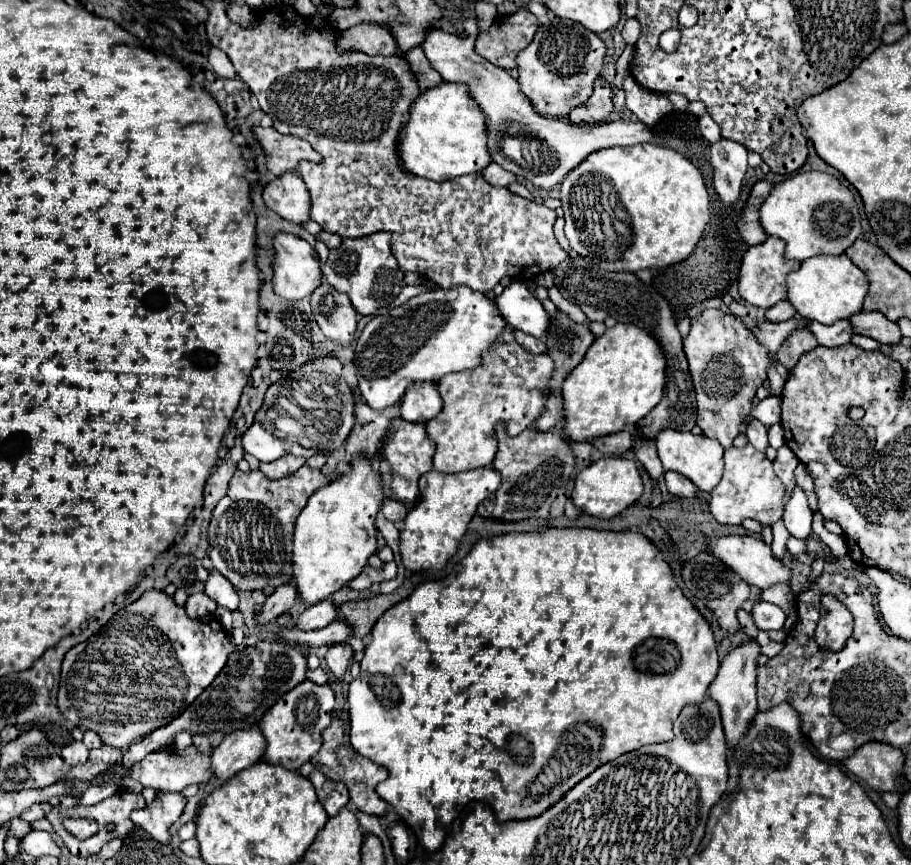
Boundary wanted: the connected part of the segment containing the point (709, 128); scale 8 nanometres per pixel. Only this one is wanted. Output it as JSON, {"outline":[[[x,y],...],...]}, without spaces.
{"outline":[[[703,115],[699,119],[699,129],[701,129],[701,135],[709,141],[709,143],[715,143],[721,139],[721,131],[719,131],[719,125],[709,117],[709,115]]]}

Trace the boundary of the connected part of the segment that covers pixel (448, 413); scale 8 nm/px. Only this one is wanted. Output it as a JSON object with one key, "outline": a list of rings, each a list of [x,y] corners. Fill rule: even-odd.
{"outline":[[[507,329],[503,339],[483,355],[481,367],[445,375],[437,385],[443,397],[443,411],[435,419],[427,421],[427,435],[437,445],[433,467],[443,473],[459,473],[491,465],[497,439],[495,425],[505,421],[509,435],[525,431],[543,413],[549,395],[547,381],[551,379],[551,371],[553,359],[547,353],[537,359],[537,355],[531,355],[515,343],[511,329]]]}

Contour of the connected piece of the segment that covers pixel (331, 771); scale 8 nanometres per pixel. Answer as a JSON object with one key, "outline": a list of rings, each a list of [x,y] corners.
{"outline":[[[333,715],[331,725],[323,731],[323,745],[321,745],[319,753],[311,759],[311,763],[313,763],[323,775],[327,775],[327,779],[345,783],[347,789],[349,789],[351,803],[353,803],[359,811],[369,813],[369,815],[377,815],[377,817],[379,817],[379,815],[385,815],[385,811],[387,811],[389,805],[387,805],[387,801],[383,801],[383,799],[377,795],[375,787],[377,787],[377,783],[381,783],[383,779],[387,779],[387,769],[381,767],[381,765],[371,763],[371,761],[365,759],[365,757],[361,757],[361,755],[351,747],[351,743],[349,743],[349,723],[347,723],[343,717]]]}

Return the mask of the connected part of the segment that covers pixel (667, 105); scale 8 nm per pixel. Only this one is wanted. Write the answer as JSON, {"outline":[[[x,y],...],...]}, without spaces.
{"outline":[[[633,77],[625,79],[623,89],[625,89],[627,109],[631,113],[635,113],[637,119],[641,123],[645,123],[647,127],[653,127],[661,117],[665,117],[667,113],[673,111],[673,103],[665,95],[647,91],[645,87],[637,85]]]}

